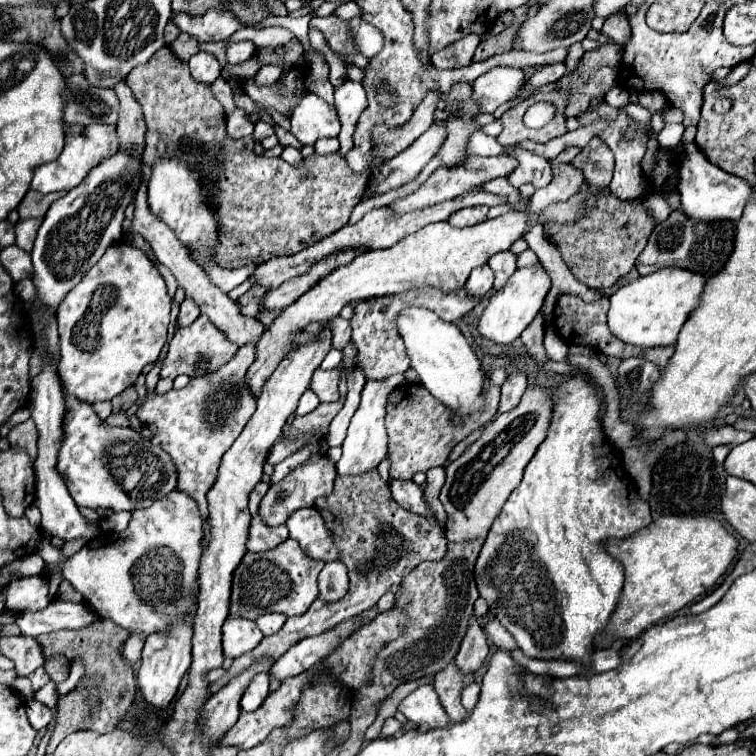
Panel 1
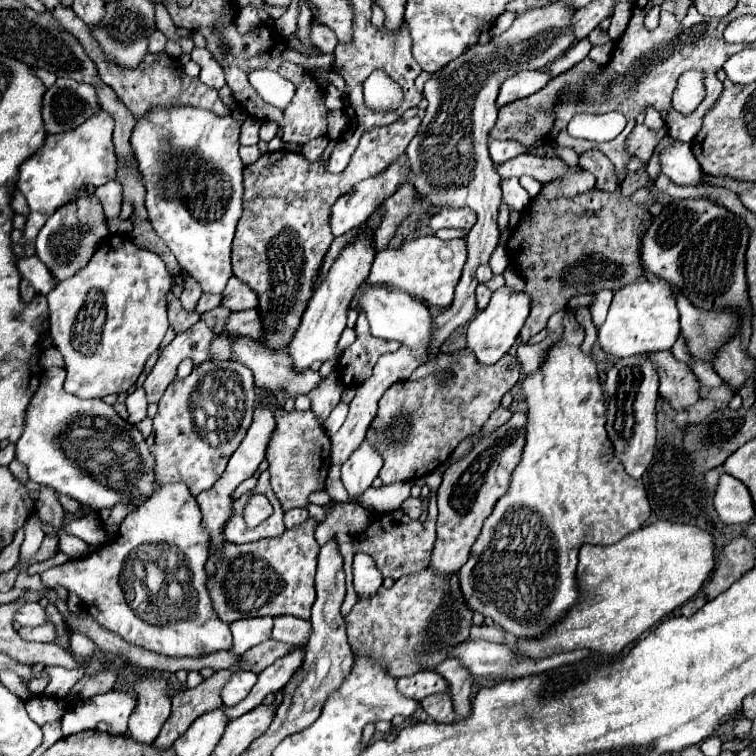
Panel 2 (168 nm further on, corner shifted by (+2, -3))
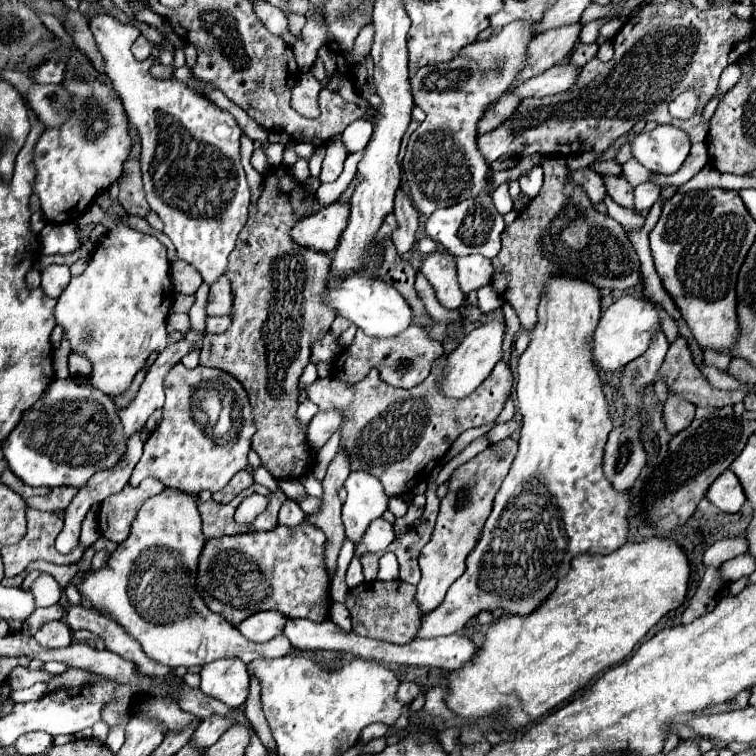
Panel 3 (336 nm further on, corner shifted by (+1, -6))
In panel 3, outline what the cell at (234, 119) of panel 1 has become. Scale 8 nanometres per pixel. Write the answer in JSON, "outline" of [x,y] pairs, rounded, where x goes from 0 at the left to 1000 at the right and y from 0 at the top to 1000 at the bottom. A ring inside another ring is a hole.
{"outline":[[[124,22],[119,28],[119,38],[124,44],[127,60],[138,78],[138,97],[146,104],[148,115],[164,134],[164,144],[169,149],[172,163],[185,176],[188,189],[188,239],[193,263],[198,276],[209,282],[217,295],[217,308],[233,324],[235,340],[246,348],[257,351],[267,369],[278,377],[283,369],[296,364],[302,337],[310,329],[312,313],[325,298],[328,290],[328,271],[331,271],[331,250],[325,239],[325,229],[317,218],[317,181],[320,171],[315,168],[312,157],[302,149],[288,144],[280,134],[270,126],[257,123],[254,115],[235,104],[204,104],[198,99],[198,81],[180,81],[172,60],[185,46],[180,36],[161,33],[151,22]]]}

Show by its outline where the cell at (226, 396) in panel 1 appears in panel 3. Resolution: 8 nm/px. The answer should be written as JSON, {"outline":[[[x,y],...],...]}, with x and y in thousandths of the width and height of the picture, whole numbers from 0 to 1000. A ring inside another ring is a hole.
{"outline":[[[241,480],[230,483],[222,491],[217,501],[217,517],[220,517],[220,533],[214,538],[217,544],[214,557],[200,573],[198,581],[190,586],[190,602],[172,631],[172,642],[183,642],[193,631],[206,631],[214,639],[220,639],[220,644],[241,647],[249,652],[265,652],[267,647],[278,647],[280,652],[291,649],[315,623],[328,618],[325,602],[331,597],[331,583],[333,575],[339,573],[339,562],[333,554],[333,538],[328,533],[325,517],[307,496],[296,491],[267,483],[262,483],[259,488],[246,488]],[[275,504],[291,504],[294,507],[291,512],[307,520],[304,567],[291,578],[272,570],[257,552],[259,520]]]}

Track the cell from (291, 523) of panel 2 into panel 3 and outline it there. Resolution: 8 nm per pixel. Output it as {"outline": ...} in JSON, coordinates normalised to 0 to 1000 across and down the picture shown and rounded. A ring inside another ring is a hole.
{"outline":[[[386,660],[376,663],[376,668],[370,673],[370,692],[373,694],[397,694],[402,689],[402,684],[405,684],[405,679],[394,671],[392,663],[386,663]]]}

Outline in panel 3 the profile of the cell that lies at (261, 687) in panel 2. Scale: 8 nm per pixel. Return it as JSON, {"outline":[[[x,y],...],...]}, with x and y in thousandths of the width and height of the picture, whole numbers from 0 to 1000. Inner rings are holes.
{"outline":[[[280,946],[275,951],[267,951],[267,956],[259,962],[259,967],[251,975],[251,983],[259,991],[272,991],[278,985],[283,985],[291,972],[304,962],[304,951],[291,948],[291,946]]]}

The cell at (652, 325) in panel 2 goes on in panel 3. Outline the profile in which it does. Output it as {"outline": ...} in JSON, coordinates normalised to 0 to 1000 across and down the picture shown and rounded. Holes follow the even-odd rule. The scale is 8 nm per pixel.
{"outline":[[[825,390],[823,396],[812,398],[794,417],[791,433],[783,440],[783,475],[786,475],[786,480],[799,491],[817,491],[817,488],[828,485],[836,475],[847,472],[857,462],[862,443],[870,433],[873,433],[873,419],[870,419],[870,411],[865,409],[862,401],[857,401],[849,393]]]}

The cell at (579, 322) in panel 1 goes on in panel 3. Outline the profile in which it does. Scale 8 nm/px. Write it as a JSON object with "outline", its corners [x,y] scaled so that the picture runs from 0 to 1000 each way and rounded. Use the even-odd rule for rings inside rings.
{"outline":[[[886,520],[886,522],[884,522],[884,530],[881,530],[881,536],[878,536],[878,546],[876,546],[878,560],[881,560],[881,567],[884,567],[889,575],[899,573],[902,567],[907,567],[907,565],[915,560],[918,544],[921,544],[918,536],[907,533],[905,528],[897,528],[897,522],[889,522],[889,520]]]}

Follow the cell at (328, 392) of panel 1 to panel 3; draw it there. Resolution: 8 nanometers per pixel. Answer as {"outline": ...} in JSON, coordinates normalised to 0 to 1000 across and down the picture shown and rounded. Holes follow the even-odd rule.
{"outline":[[[421,544],[405,570],[410,594],[423,597],[429,591],[429,586],[447,570],[450,560],[452,560],[452,552],[447,552],[447,544],[431,544],[431,546]]]}

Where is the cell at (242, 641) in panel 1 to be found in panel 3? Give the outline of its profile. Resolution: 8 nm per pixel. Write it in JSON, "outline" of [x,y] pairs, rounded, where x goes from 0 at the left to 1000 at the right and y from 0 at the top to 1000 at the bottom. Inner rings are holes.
{"outline":[[[347,808],[347,811],[336,811],[331,813],[331,819],[317,824],[317,835],[325,845],[336,848],[336,851],[347,851],[347,848],[357,848],[362,845],[368,837],[376,835],[378,827],[378,816],[370,808]]]}

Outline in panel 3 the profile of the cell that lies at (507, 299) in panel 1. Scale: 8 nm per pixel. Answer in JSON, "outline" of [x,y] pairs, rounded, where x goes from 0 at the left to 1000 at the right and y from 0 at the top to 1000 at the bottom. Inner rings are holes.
{"outline":[[[653,422],[648,427],[640,427],[635,433],[630,433],[622,443],[614,446],[614,451],[593,470],[590,475],[590,485],[587,493],[582,499],[582,520],[587,525],[601,525],[601,528],[611,528],[622,520],[630,517],[630,512],[651,493],[653,483],[664,475],[664,446],[667,446],[667,425]]]}

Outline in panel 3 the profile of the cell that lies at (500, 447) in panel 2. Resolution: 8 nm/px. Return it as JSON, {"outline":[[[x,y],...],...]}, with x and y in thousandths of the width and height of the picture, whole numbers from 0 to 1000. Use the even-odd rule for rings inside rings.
{"outline":[[[677,578],[667,581],[667,586],[651,586],[627,607],[608,615],[601,623],[601,631],[595,628],[593,655],[582,663],[577,700],[571,705],[571,713],[556,729],[558,766],[550,774],[550,800],[561,813],[574,808],[579,798],[587,795],[593,776],[614,758],[614,742],[635,710],[638,692],[648,681],[653,655],[659,652],[667,631],[672,628],[672,620],[683,604],[683,594],[685,583],[680,583]]]}

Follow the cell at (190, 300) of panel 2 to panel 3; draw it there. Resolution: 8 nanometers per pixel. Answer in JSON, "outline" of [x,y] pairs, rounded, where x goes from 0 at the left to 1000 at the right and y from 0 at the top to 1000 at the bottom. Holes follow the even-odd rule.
{"outline":[[[233,343],[228,345],[225,351],[225,361],[228,361],[228,374],[230,374],[230,382],[235,388],[243,388],[243,390],[257,390],[259,382],[265,380],[267,374],[267,366],[262,358],[257,358],[257,353],[241,343]]]}

